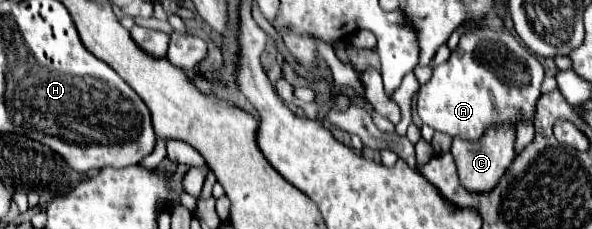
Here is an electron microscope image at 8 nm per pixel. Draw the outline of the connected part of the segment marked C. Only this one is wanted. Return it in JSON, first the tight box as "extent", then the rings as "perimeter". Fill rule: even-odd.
{"extent":[450,124,516,192],"perimeter":[[[510,124],[488,128],[484,132],[484,136],[478,138],[476,142],[454,138],[450,152],[452,152],[454,160],[456,160],[458,176],[460,176],[462,186],[466,190],[470,190],[470,192],[486,192],[486,190],[492,190],[498,184],[498,178],[502,178],[502,174],[510,166],[512,158],[516,156],[516,152],[514,152],[514,140],[516,140],[516,130]]]}

